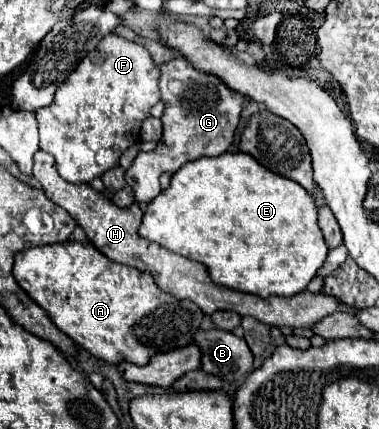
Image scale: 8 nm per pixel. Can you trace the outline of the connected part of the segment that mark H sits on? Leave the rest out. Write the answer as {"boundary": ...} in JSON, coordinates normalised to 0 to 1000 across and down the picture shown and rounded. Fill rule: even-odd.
{"boundary":[[[100,352],[90,361],[90,413],[106,422],[116,450],[148,478],[174,487],[185,497],[185,506],[222,534],[232,562],[264,590],[274,590],[285,604],[296,604],[306,613],[354,622],[364,632],[391,632],[427,678],[438,678],[438,683],[449,683],[470,697],[512,702],[544,734],[559,734],[565,725],[580,725],[580,720],[602,720],[602,725],[623,725],[639,739],[644,734],[675,739],[681,748],[707,753],[718,762],[728,762],[728,758],[734,762],[818,762],[823,753],[834,753],[839,744],[850,744],[850,739],[860,739],[881,725],[939,730],[939,720],[902,716],[887,697],[871,697],[865,688],[850,688],[850,683],[828,688],[818,678],[797,678],[776,692],[718,688],[718,692],[691,697],[691,692],[675,692],[675,688],[654,688],[654,683],[633,683],[633,678],[617,678],[617,674],[580,669],[580,664],[559,660],[549,632],[528,613],[501,608],[491,599],[475,599],[475,594],[422,576],[417,566],[401,566],[401,562],[375,557],[364,548],[364,524],[375,520],[375,487],[364,483],[364,473],[348,473],[343,483],[322,487],[322,483],[306,483],[290,459],[259,450],[253,441],[243,441],[227,427],[195,431],[185,422],[169,422],[148,399],[142,371],[121,352]],[[755,753],[781,753],[781,758],[755,758]]]}

